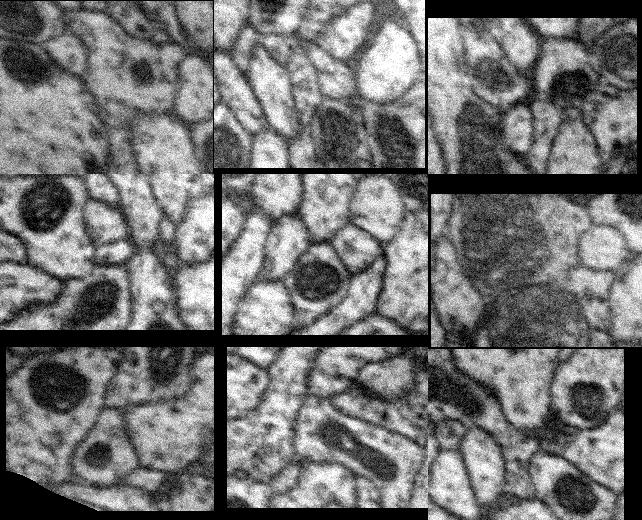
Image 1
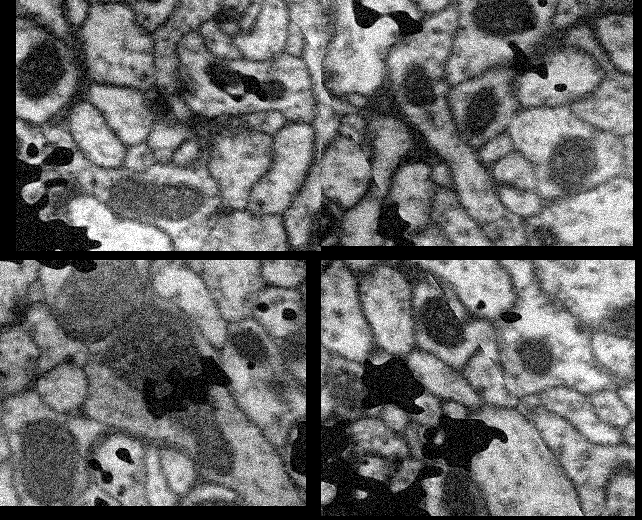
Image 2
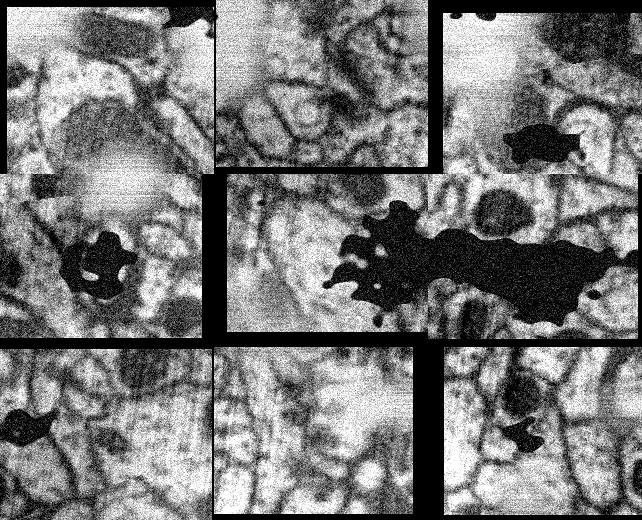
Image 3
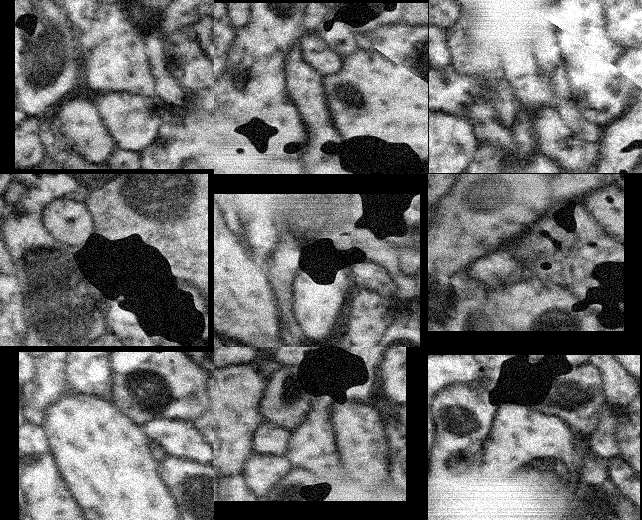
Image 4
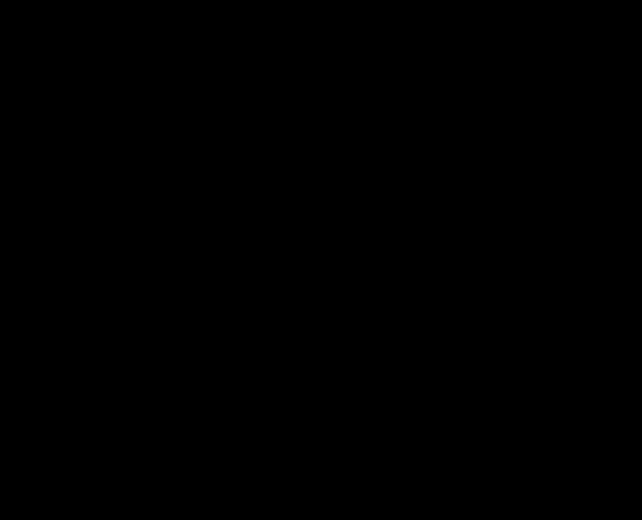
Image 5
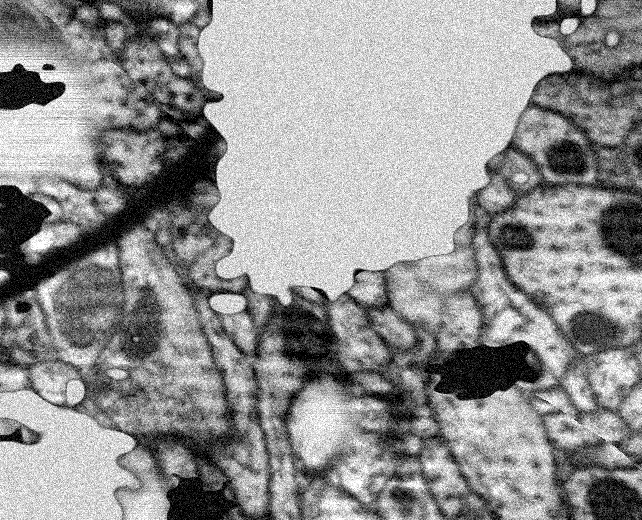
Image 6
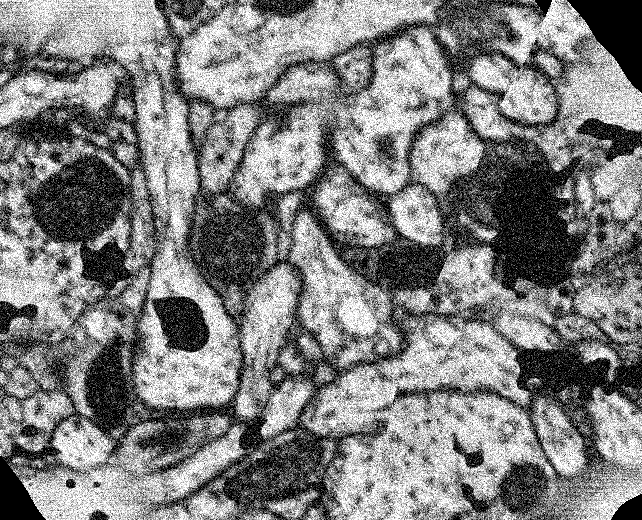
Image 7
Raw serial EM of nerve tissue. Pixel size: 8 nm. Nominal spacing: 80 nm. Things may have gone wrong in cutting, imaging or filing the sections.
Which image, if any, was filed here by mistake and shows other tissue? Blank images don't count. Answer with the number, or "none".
7

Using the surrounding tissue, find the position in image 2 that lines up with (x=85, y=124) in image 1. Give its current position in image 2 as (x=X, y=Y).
(x=573, y=285)

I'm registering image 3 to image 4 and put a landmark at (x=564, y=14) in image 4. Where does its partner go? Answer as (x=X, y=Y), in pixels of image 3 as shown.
(x=333, y=367)

